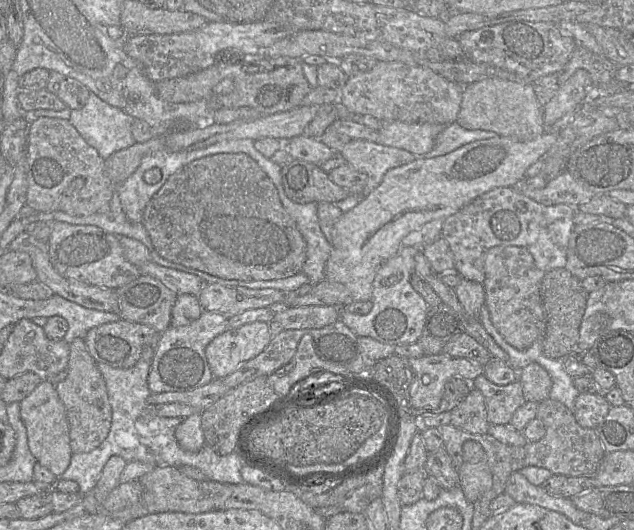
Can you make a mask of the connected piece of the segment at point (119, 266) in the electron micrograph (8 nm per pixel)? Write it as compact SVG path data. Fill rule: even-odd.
M50 219L51 234L48 244L50 261L54 269L63 277L116 290L135 280L142 273L123 254L116 235L105 232L97 226L71 225Z

